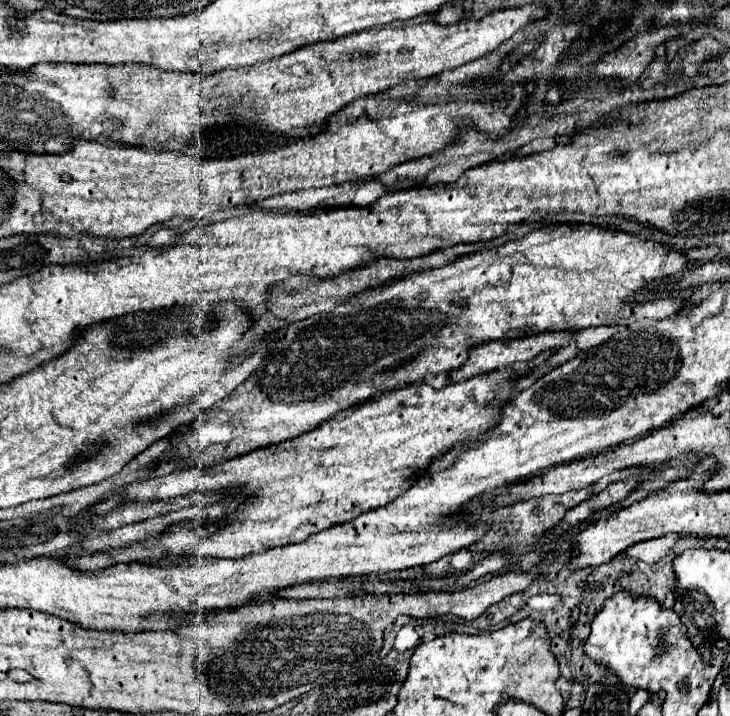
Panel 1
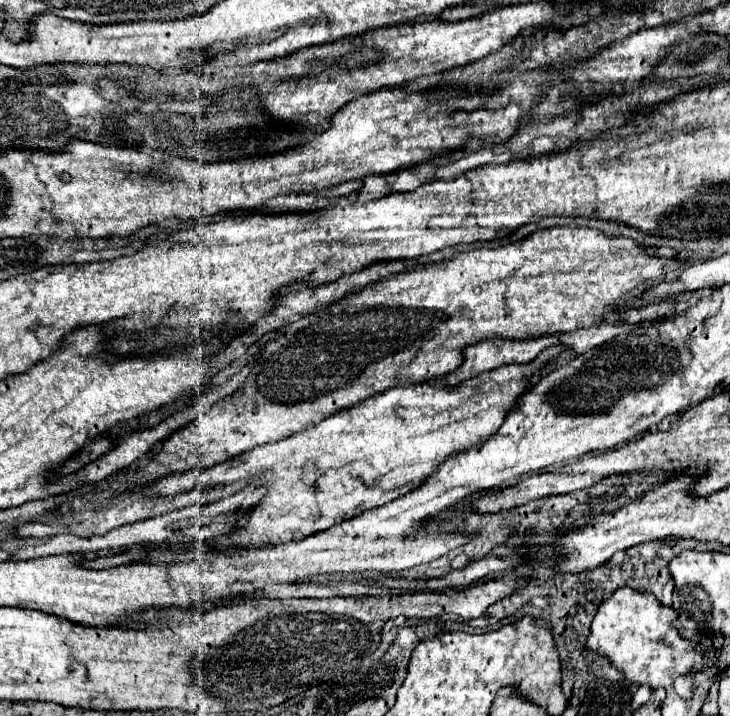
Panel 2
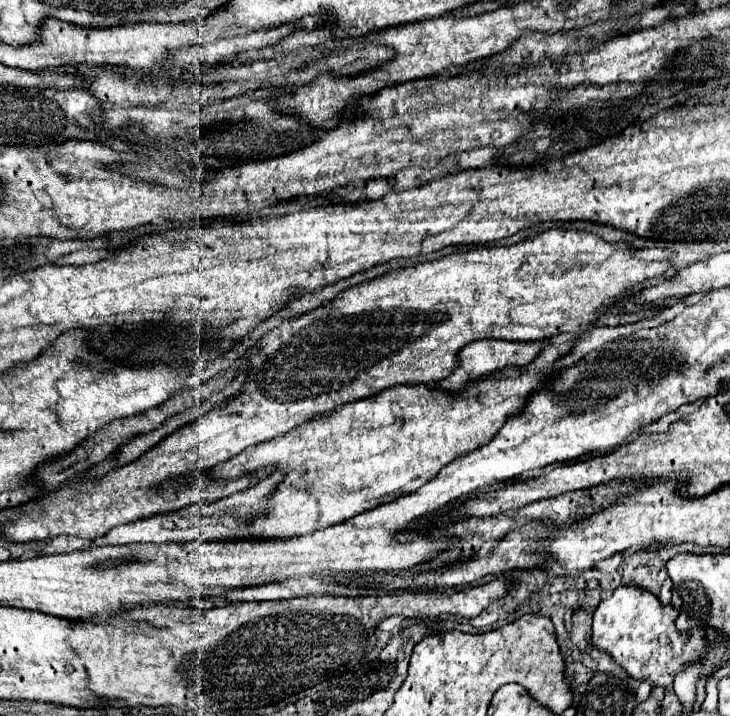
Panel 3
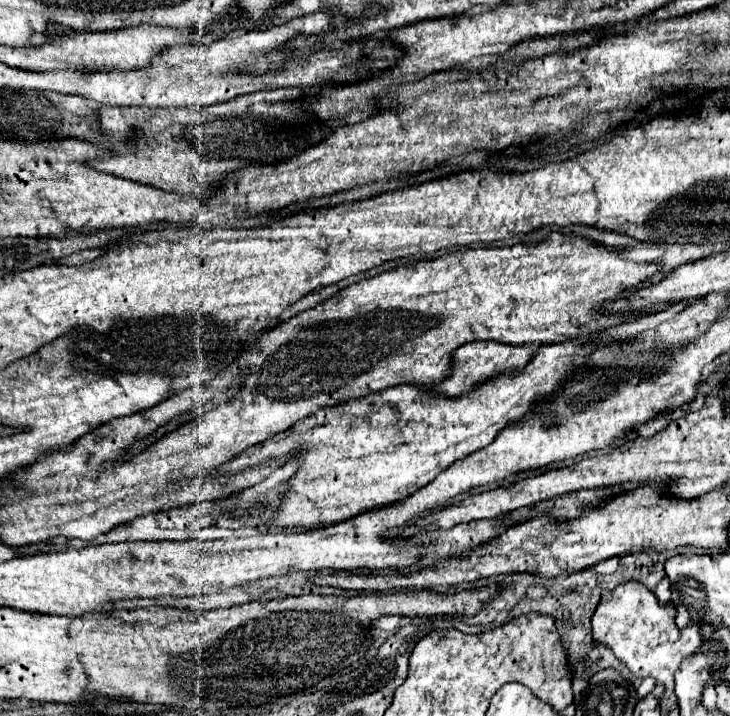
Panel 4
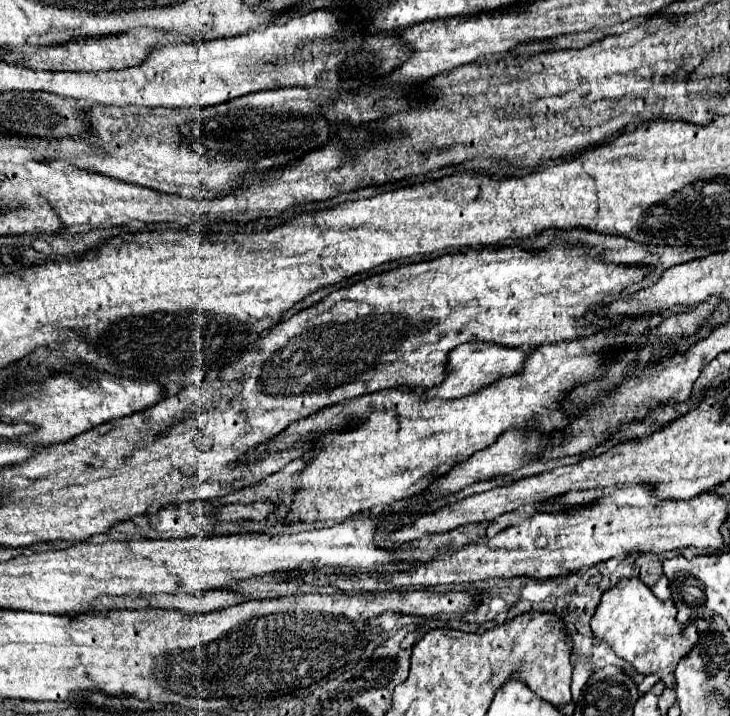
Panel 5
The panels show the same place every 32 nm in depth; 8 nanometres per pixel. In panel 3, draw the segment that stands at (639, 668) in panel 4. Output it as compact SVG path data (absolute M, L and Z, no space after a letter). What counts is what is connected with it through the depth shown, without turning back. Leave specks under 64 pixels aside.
M618 586L612 594L604 596L592 620L592 644L608 650L614 660L626 668L632 678L652 680L654 686L672 686L674 674L680 672L688 660L696 660L704 652L702 630L692 628L678 632L674 626L678 612L668 604L664 606L652 592L640 586Z

